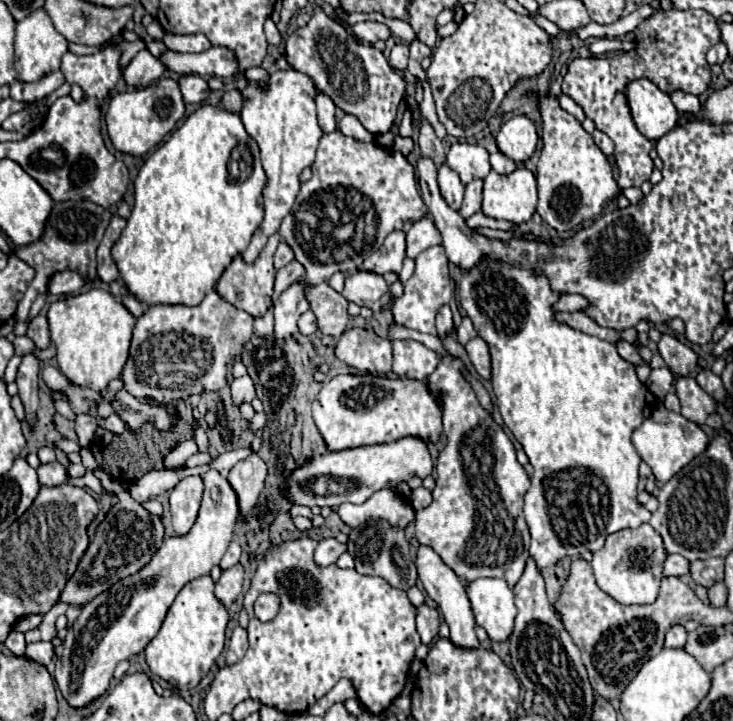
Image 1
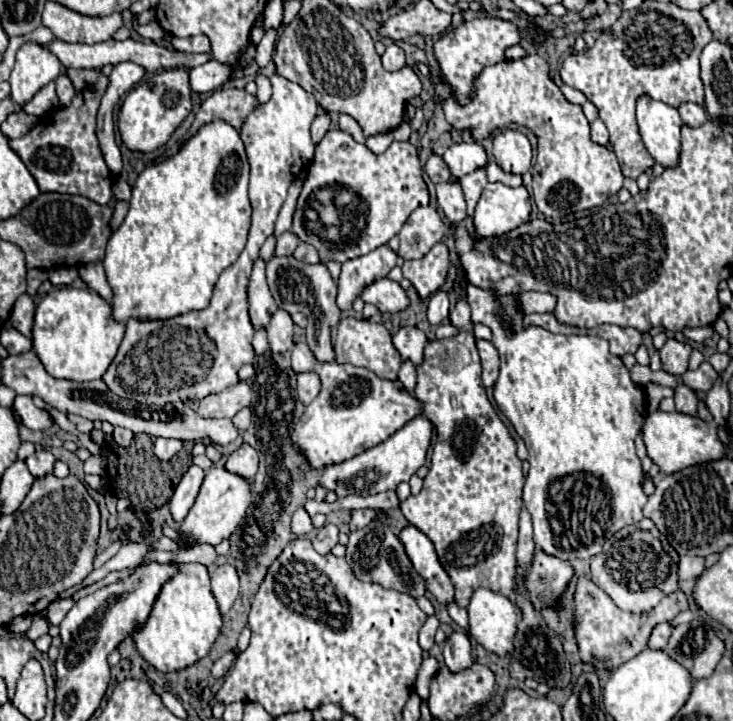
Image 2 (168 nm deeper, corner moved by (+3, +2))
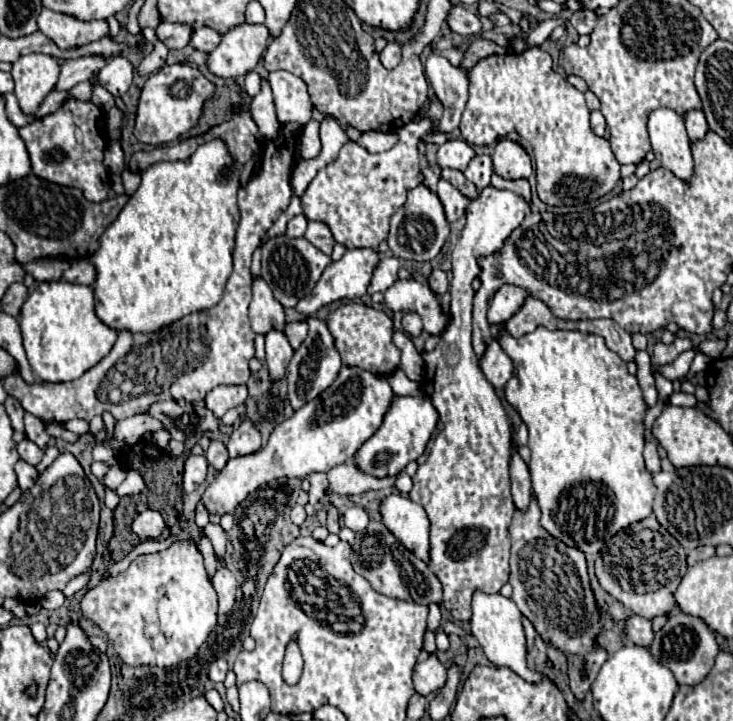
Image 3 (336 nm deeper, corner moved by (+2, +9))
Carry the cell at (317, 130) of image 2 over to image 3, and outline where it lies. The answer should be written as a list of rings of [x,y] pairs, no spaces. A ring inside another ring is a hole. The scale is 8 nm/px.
[[[311,119],[299,137],[299,157],[301,159],[313,159],[321,151],[321,139],[319,139],[319,121]]]

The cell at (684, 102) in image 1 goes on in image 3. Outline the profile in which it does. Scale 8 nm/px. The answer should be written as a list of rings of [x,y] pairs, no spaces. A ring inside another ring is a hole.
[[[687,111],[683,117],[685,117],[685,125],[687,125],[689,139],[691,139],[691,141],[703,139],[703,137],[705,137],[705,133],[709,131],[703,111]]]

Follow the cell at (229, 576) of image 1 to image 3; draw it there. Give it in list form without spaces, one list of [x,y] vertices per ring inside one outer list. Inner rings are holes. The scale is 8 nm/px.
[[[219,567],[217,573],[211,577],[211,583],[219,597],[219,613],[229,613],[235,603],[235,591],[237,591],[237,579],[227,567]]]

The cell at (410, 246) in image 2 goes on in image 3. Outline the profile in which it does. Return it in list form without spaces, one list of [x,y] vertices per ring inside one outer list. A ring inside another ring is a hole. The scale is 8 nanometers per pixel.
[[[419,185],[409,191],[407,203],[401,209],[397,209],[397,213],[391,217],[391,231],[387,241],[395,257],[423,263],[431,261],[441,251],[447,237],[449,237],[449,221],[445,219],[441,201],[425,185]]]

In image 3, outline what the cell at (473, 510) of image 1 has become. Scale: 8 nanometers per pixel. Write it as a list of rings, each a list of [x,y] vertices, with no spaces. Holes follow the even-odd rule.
[[[493,185],[485,187],[477,199],[473,199],[467,207],[467,223],[465,229],[453,249],[453,279],[451,279],[451,309],[449,323],[441,333],[439,343],[433,351],[421,351],[425,361],[425,375],[419,383],[421,391],[429,395],[433,407],[439,413],[439,421],[443,423],[443,431],[435,437],[433,449],[425,465],[419,465],[419,471],[413,475],[413,489],[409,499],[419,503],[431,521],[431,571],[443,585],[443,603],[451,615],[463,623],[471,619],[471,597],[475,591],[499,593],[501,587],[509,581],[509,523],[515,513],[515,505],[509,491],[509,463],[513,457],[513,427],[511,421],[497,397],[493,385],[485,379],[479,369],[479,359],[471,345],[471,311],[473,311],[473,295],[471,281],[479,275],[477,259],[483,255],[491,255],[501,249],[503,241],[509,233],[521,225],[525,211],[525,199],[521,199],[513,191],[495,189]]]

